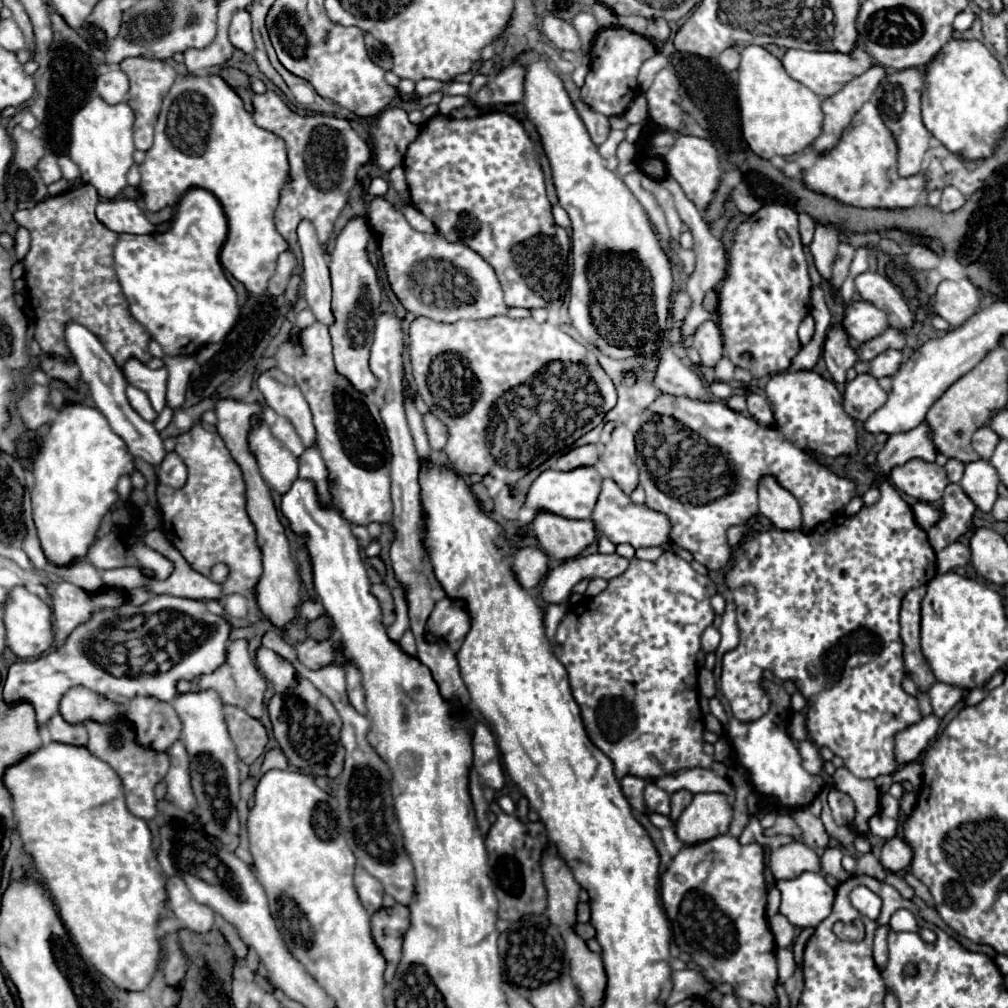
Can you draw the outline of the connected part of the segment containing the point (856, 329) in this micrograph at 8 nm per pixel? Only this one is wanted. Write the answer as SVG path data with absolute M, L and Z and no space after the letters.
M854 301L846 309L844 329L852 339L864 343L888 329L888 317L882 309L876 309L868 301Z

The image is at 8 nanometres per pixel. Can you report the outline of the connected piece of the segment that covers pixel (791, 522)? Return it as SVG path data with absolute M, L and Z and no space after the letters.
M764 477L758 487L758 497L760 497L760 513L772 521L776 529L802 529L802 513L796 497L788 493L784 487L778 485L774 477Z

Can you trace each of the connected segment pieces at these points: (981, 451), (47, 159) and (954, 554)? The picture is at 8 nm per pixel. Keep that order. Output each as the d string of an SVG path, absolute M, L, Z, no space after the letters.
M980 427L972 437L972 447L982 459L990 459L1000 437L990 427Z
M48 152L40 159L38 163L38 171L44 179L46 185L50 183L56 183L62 179L62 171L60 171L60 165L58 165L58 156L53 152Z
M952 543L938 553L938 573L948 573L954 567L966 567L970 563L970 549L962 543Z

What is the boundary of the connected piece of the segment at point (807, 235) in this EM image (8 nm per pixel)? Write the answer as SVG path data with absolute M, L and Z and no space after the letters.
M798 213L798 229L800 229L800 239L804 245L810 245L812 235L814 235L814 219L806 213Z

